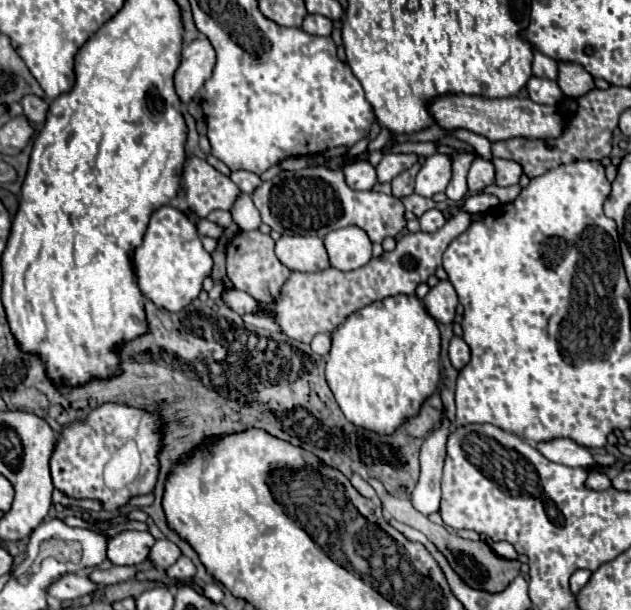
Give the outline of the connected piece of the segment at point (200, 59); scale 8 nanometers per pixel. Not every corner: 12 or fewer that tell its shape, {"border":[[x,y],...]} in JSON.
{"border":[[201,38],[181,52],[175,92],[189,104],[211,76],[213,46]]}

